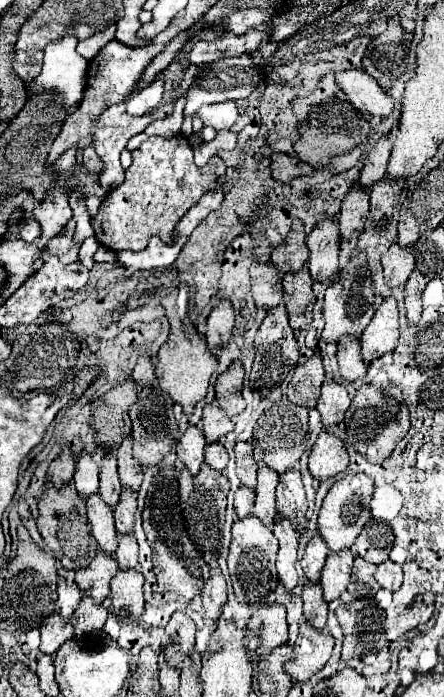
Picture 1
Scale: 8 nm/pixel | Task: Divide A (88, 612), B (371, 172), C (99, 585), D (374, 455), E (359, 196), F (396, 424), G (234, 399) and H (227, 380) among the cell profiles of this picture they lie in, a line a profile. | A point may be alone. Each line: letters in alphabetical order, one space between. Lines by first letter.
A
B
C
D F
E
G H

